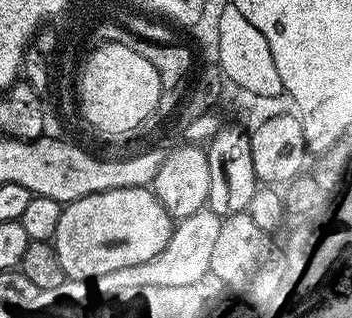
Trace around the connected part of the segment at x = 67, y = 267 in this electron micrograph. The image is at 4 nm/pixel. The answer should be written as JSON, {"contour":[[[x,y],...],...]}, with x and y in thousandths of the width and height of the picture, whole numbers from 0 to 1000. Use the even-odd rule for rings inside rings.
{"contour":[[[344,588],[188,635],[179,645],[173,701],[162,701],[151,767],[162,789],[162,814],[173,814],[173,840],[190,874],[250,884],[276,865],[335,852],[341,840],[412,827],[423,814],[435,814],[435,802],[457,802],[457,789],[469,789],[469,777],[480,764],[489,717],[491,689],[474,673],[469,651],[446,629],[426,591]]]}

